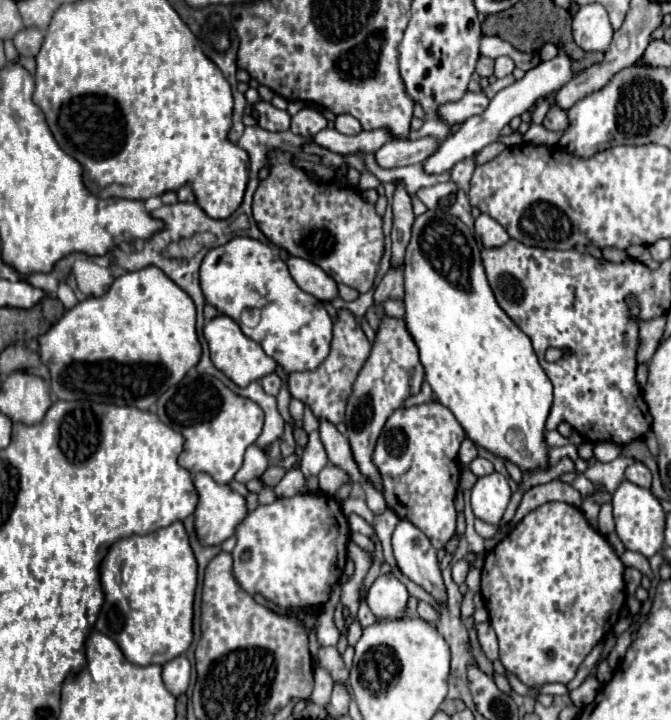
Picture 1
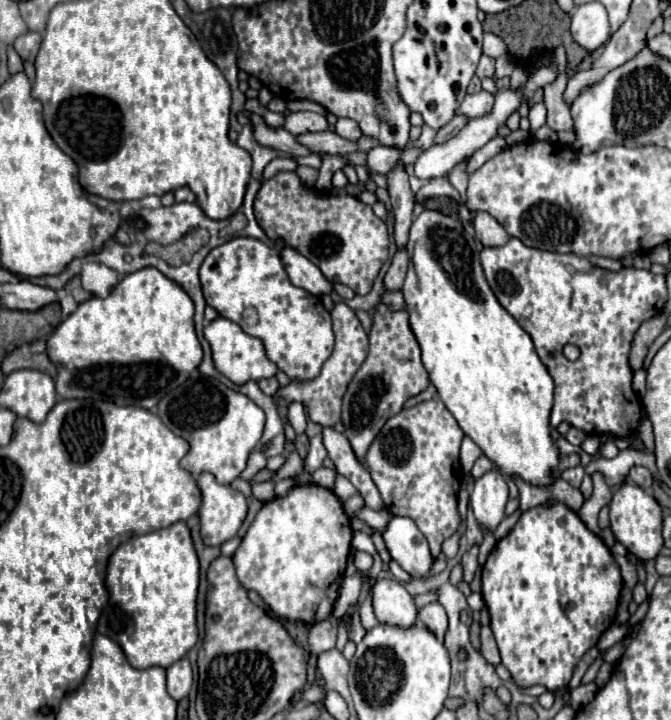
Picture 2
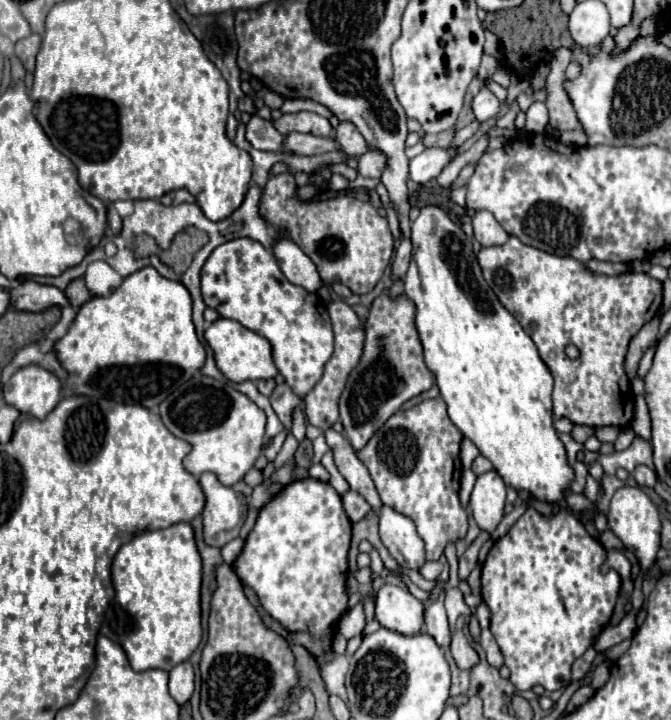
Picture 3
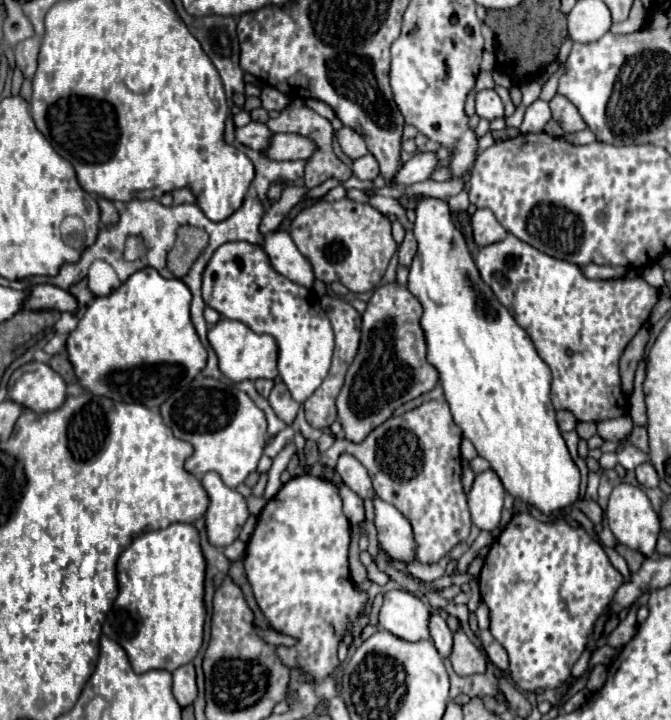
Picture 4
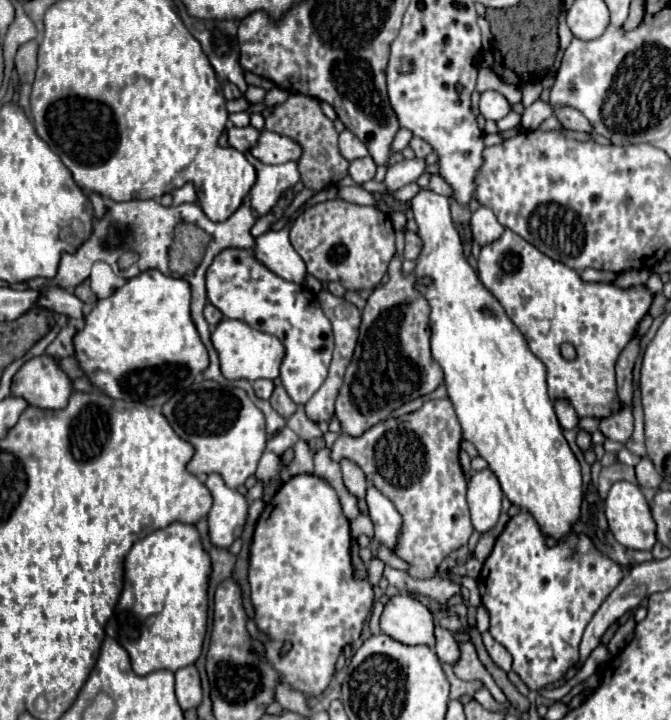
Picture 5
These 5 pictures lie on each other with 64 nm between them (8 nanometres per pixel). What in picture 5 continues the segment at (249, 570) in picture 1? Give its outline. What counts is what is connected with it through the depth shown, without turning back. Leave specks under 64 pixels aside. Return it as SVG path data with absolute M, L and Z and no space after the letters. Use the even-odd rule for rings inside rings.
M310 474L292 476L266 504L256 522L250 546L248 582L256 608L256 624L272 638L272 642L266 644L268 662L282 674L282 682L306 696L318 696L330 684L344 646L360 638L360 630L374 604L372 586L366 580L354 578L350 564L350 524L342 514L334 488L326 480ZM284 642L292 642L292 648L280 654Z

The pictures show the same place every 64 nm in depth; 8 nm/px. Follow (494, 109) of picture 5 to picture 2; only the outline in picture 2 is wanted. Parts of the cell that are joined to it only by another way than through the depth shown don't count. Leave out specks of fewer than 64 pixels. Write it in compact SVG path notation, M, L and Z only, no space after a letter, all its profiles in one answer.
M480 90L478 94L466 94L466 98L460 104L460 108L456 110L456 114L462 114L466 118L480 118L490 112L492 104L494 104L494 96L486 90Z

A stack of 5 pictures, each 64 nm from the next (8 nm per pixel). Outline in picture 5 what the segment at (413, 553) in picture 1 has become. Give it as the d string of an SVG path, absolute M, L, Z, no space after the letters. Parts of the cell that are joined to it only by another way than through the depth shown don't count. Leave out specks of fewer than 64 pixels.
M372 484L368 488L366 502L370 508L370 518L374 522L376 540L390 550L396 548L396 536L400 536L402 520L400 520L400 514L396 512L394 504L386 496L382 496Z

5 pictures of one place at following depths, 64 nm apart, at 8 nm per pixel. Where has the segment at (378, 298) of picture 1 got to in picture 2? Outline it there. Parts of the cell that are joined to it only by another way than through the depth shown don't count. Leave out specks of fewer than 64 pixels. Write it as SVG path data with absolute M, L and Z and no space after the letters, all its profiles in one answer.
M406 250L396 252L386 276L384 276L384 288L386 292L394 292L394 290L402 290L404 278L406 278L406 268L408 268L408 256Z

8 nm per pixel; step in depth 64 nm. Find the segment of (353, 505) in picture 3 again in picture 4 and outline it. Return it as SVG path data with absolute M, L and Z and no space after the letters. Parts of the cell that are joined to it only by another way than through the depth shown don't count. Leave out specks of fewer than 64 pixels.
M340 486L340 498L344 502L344 514L352 524L360 524L364 520L364 500L356 496L348 486Z

